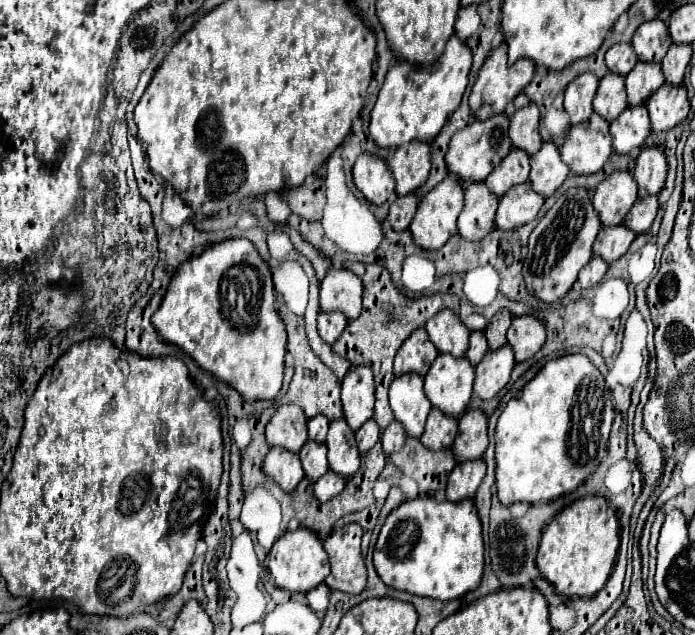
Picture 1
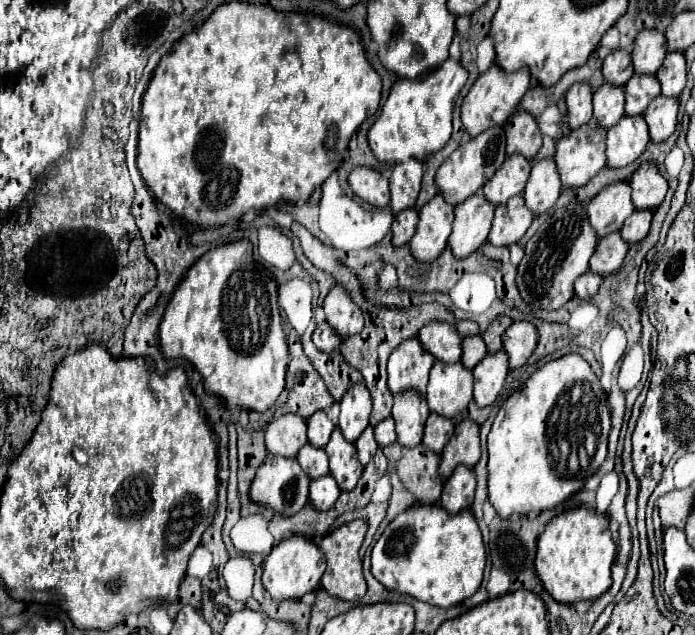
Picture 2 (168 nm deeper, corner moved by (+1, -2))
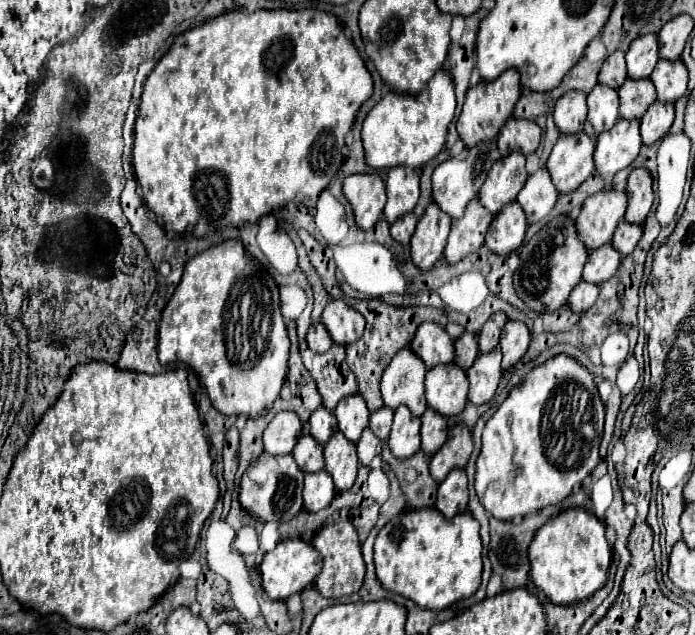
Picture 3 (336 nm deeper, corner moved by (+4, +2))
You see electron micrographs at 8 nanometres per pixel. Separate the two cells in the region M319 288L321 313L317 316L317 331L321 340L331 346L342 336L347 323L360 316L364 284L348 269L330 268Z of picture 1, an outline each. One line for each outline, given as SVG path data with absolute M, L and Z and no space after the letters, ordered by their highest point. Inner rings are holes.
M330 268L319 288L321 312L340 312L349 322L358 319L364 292L360 276L345 268Z
M321 312L317 317L318 335L329 346L342 336L342 332L349 323L345 317L341 316L340 312Z

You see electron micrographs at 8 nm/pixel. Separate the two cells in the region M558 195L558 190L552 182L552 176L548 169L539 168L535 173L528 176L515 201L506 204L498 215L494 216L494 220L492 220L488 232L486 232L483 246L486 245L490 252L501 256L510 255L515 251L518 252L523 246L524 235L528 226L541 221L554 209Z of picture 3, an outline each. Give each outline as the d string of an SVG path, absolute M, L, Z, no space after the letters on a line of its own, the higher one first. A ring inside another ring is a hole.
M539 168L528 176L515 200L526 214L528 224L532 225L541 221L554 209L558 195L548 169Z
M516 200L508 203L494 216L483 246L486 245L490 252L501 256L518 252L523 246L528 226L526 214L520 204Z

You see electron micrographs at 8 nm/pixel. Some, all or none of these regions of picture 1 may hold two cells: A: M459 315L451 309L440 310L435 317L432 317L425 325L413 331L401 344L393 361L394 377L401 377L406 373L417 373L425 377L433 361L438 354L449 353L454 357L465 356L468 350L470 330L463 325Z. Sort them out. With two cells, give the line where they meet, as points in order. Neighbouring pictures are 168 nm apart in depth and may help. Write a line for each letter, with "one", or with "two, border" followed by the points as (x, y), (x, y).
A: two, border (425, 327), (424, 331), (428, 339), (439, 353)

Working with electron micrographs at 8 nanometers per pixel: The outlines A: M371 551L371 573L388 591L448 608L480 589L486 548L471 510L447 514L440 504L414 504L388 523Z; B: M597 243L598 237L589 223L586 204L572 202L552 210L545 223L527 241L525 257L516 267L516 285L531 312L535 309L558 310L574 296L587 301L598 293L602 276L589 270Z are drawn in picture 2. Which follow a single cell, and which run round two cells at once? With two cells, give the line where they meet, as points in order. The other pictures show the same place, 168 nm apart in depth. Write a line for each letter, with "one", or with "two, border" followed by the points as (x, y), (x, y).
A: one
B: two, border (588, 270), (573, 283), (574, 295)

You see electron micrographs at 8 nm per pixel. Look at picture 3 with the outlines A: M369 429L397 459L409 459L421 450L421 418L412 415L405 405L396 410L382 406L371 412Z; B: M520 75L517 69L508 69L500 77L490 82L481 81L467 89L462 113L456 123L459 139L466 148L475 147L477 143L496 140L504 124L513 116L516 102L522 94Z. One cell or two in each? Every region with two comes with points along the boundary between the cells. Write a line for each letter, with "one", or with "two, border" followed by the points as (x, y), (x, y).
A: two, border (394, 410), (391, 427), (385, 443)
B: one

